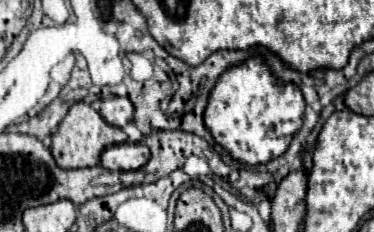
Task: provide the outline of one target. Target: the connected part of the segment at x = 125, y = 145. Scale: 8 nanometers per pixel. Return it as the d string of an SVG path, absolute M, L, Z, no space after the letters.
M122 142L108 146L102 156L100 164L106 170L138 170L150 160L150 150L144 144L134 144L134 142Z

